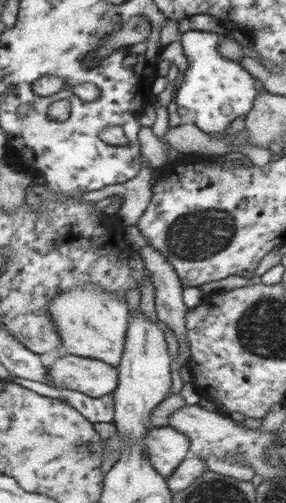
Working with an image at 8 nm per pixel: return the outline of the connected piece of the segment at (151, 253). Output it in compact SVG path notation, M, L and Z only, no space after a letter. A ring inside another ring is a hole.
M150 244L137 250L145 269L151 273L155 293L155 310L159 321L164 322L177 338L178 343L188 344L186 335L186 312L182 301L183 283L172 264Z

